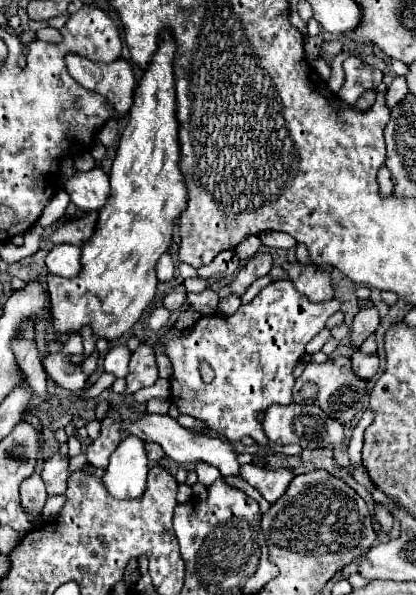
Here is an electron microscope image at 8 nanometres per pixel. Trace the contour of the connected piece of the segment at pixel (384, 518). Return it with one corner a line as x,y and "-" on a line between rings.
375,503
375,515
377,515
377,521
381,523
381,529
385,533
391,533
391,529
393,529
393,517
379,503

